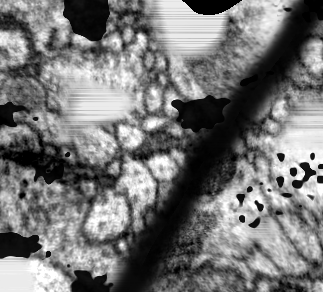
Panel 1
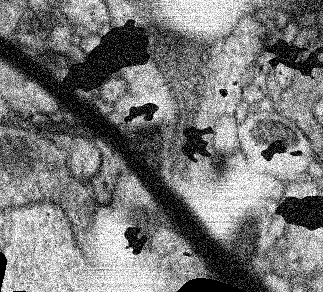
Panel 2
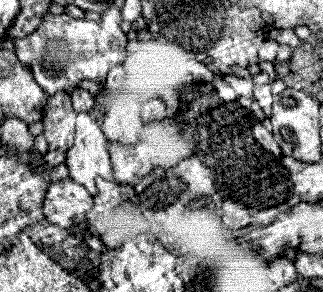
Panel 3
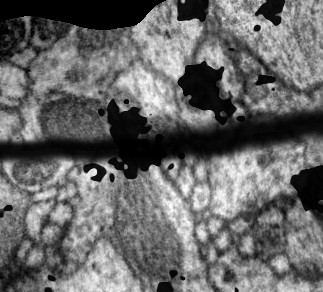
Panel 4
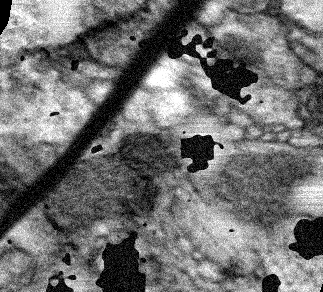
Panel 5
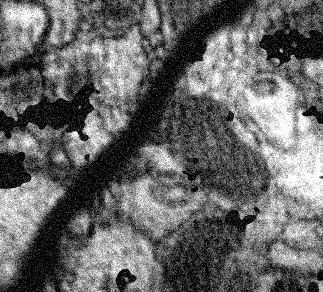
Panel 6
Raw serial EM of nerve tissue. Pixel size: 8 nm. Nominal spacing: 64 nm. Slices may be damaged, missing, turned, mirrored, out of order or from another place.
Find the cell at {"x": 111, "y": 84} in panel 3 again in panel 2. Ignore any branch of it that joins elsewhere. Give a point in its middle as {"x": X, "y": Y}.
{"x": 115, "y": 89}

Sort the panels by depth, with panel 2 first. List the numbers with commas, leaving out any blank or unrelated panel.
2, 4, 1, 5, 6, 3

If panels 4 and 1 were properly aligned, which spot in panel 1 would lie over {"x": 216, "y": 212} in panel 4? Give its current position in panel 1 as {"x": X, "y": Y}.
{"x": 142, "y": 73}

